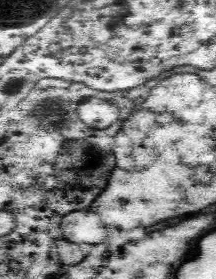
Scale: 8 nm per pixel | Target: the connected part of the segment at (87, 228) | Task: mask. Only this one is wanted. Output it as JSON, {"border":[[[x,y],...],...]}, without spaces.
{"border":[[[74,210],[62,218],[62,234],[74,244],[94,244],[102,242],[102,238],[106,236],[106,228],[94,212]]]}

